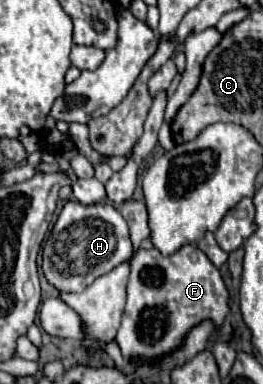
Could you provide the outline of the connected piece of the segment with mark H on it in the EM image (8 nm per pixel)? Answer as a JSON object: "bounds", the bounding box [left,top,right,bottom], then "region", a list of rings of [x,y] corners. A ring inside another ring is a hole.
{"bounds":[42,201,132,293],"region":[[[66,201],[42,255],[42,269],[52,287],[58,291],[78,293],[92,285],[98,277],[110,273],[132,255],[130,233],[124,217],[108,203],[84,205]]]}

